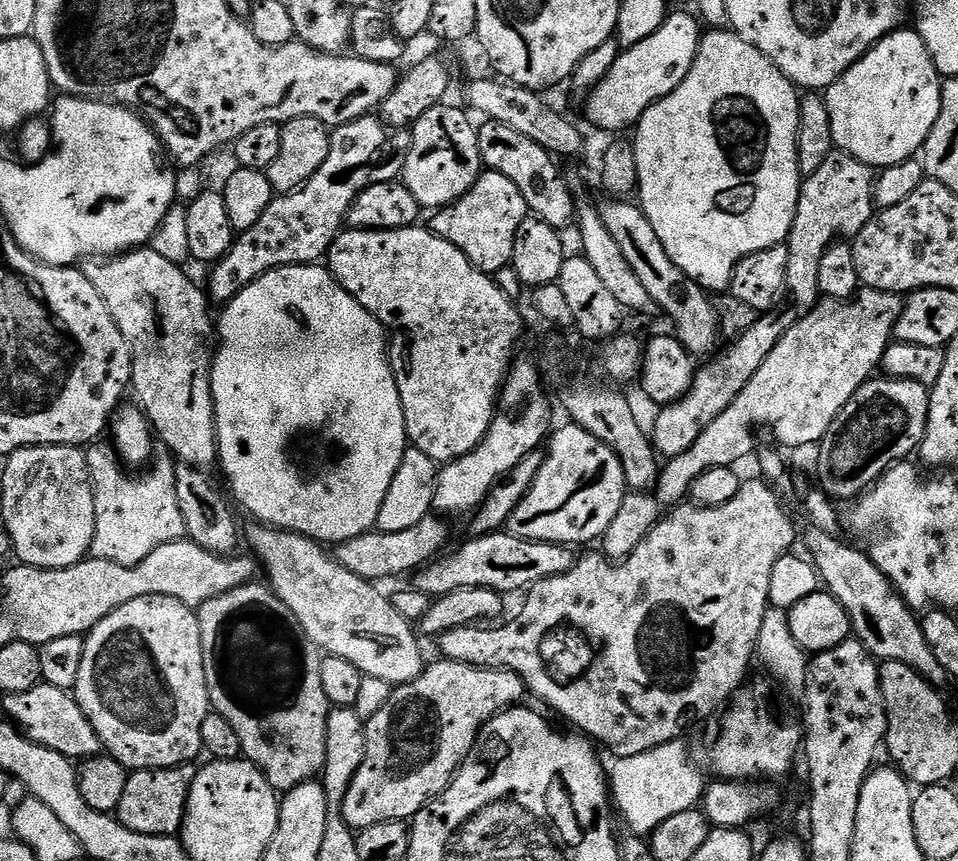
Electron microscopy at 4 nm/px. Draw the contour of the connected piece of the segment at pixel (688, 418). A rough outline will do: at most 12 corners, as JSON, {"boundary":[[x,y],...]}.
{"boundary":[[833,150],[803,177],[786,295],[650,428],[669,461],[702,438],[821,299],[818,266],[877,211],[877,169]]}

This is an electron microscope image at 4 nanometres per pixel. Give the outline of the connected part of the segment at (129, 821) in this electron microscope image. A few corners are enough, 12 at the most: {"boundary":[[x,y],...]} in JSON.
{"boundary":[[192,764],[132,772],[114,813],[138,834],[176,836]]}

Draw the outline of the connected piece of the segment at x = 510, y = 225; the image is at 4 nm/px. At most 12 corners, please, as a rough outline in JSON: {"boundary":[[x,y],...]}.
{"boundary":[[484,170],[431,213],[430,231],[478,271],[511,265],[526,198]]}

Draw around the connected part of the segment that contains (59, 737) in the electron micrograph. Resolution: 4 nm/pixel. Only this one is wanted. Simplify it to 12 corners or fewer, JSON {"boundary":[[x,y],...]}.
{"boundary":[[41,682],[3,715],[73,762],[101,755],[71,691]]}

